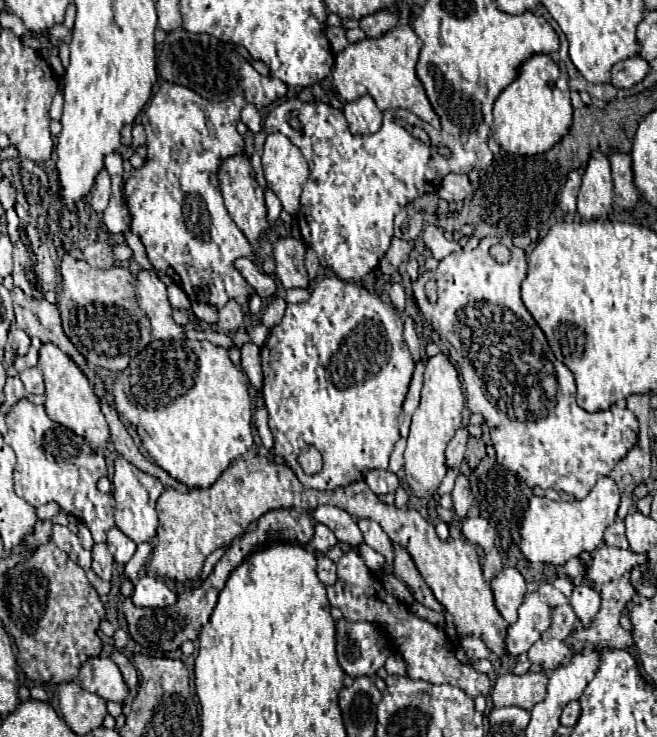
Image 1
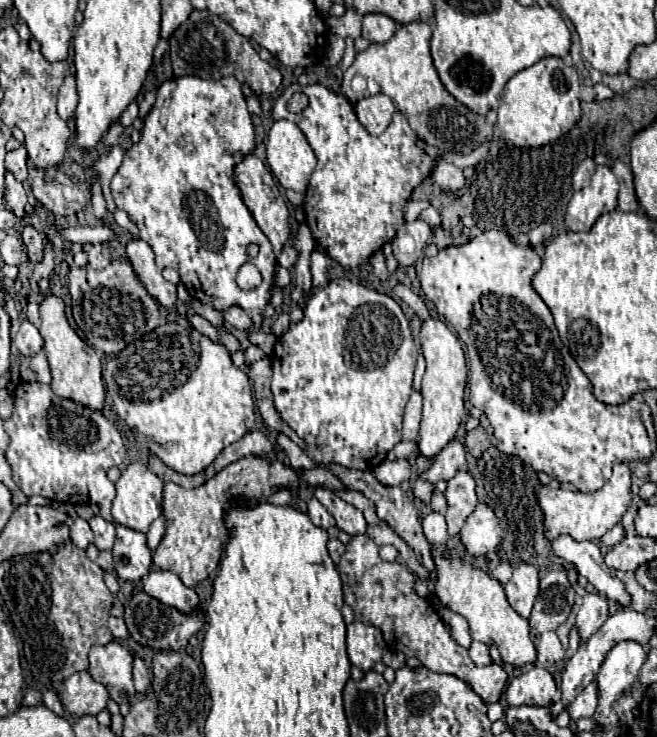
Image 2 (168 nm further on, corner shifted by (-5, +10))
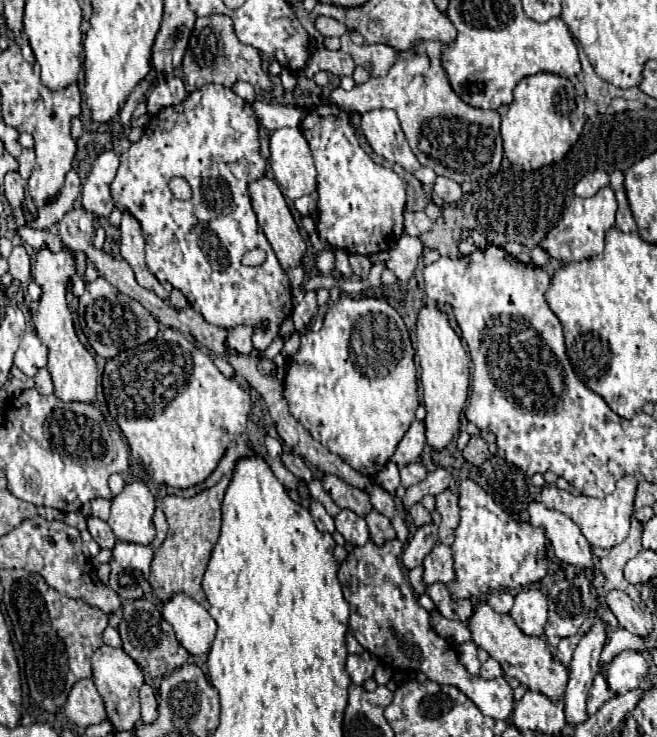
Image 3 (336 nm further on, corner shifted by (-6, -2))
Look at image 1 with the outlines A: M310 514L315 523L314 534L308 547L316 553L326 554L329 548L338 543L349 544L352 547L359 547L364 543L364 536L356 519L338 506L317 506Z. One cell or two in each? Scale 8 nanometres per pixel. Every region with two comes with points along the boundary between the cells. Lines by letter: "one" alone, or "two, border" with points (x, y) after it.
A: two, border (315, 522), (322, 523), (338, 542)

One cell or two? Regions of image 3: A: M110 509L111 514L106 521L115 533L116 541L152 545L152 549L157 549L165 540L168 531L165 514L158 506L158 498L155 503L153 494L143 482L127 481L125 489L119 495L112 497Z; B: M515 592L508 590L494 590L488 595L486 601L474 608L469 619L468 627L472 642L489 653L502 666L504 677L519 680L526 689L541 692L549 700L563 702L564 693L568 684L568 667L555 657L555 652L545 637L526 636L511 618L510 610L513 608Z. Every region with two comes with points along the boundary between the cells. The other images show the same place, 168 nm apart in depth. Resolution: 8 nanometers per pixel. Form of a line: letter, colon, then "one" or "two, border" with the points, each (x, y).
A: two, border (157, 504), (151, 518), (155, 529), (152, 544)
B: two, border (484, 602), (499, 613), (509, 613)

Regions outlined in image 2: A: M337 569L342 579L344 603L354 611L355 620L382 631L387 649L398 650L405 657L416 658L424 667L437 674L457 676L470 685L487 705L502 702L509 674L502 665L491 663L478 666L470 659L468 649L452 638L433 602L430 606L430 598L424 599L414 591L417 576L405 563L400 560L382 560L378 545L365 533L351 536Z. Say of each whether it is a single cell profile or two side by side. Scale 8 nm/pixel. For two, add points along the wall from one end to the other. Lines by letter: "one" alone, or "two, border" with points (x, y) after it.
A: one

